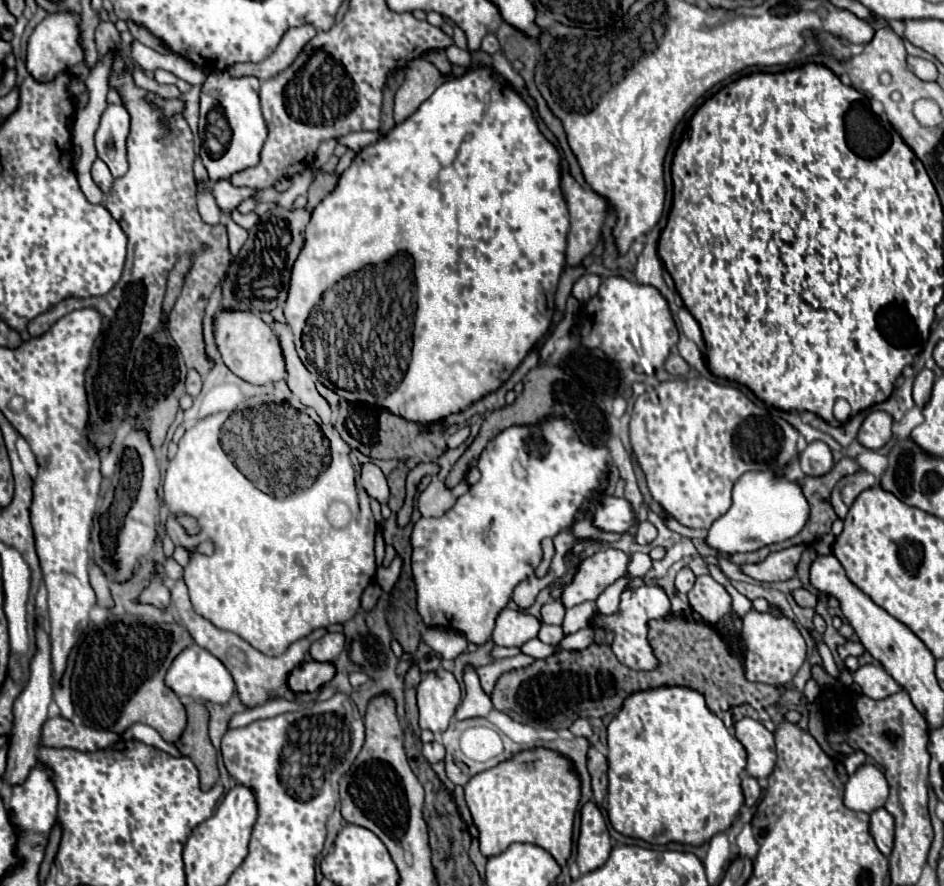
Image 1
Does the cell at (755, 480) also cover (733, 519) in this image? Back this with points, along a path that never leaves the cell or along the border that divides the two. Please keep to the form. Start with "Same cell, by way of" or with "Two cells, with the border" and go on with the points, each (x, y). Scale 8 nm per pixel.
Same cell, by way of (749, 501)

